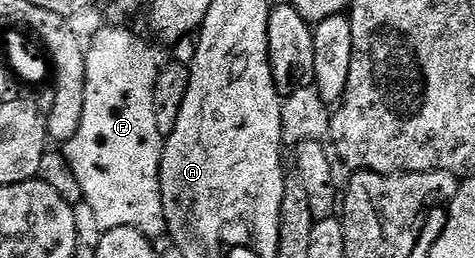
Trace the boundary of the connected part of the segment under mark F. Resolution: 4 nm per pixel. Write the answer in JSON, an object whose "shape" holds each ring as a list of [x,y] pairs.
{"shape":[[[105,26],[93,39],[88,39],[85,52],[85,67],[87,68],[87,100],[83,102],[83,124],[79,126],[79,132],[71,136],[71,140],[64,143],[65,162],[69,165],[69,170],[73,173],[73,178],[77,181],[77,186],[81,189],[81,194],[85,197],[85,202],[89,205],[89,210],[93,213],[95,221],[101,225],[102,231],[111,228],[123,228],[124,226],[135,226],[143,228],[150,239],[165,238],[167,227],[165,224],[165,213],[163,212],[163,200],[161,199],[161,158],[165,154],[166,135],[162,134],[159,128],[159,120],[155,112],[155,84],[157,77],[161,75],[162,67],[157,66],[157,54],[136,34],[133,30],[128,30],[125,26]]]}

